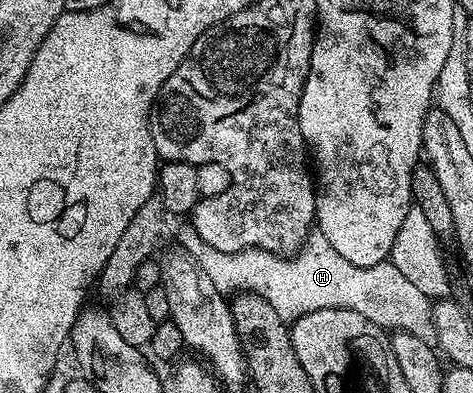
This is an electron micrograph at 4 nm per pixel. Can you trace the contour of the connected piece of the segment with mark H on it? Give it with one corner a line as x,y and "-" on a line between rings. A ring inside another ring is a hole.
185,223
177,237
180,248
199,263
219,292
226,295
239,292
257,294
271,303
275,313
287,323
321,308
347,309
364,315
386,330
416,335
427,347
439,347
432,300
419,287
408,282
393,261
355,267
320,231
310,232
299,252
291,256
262,249
218,251
210,244
202,243
191,223

